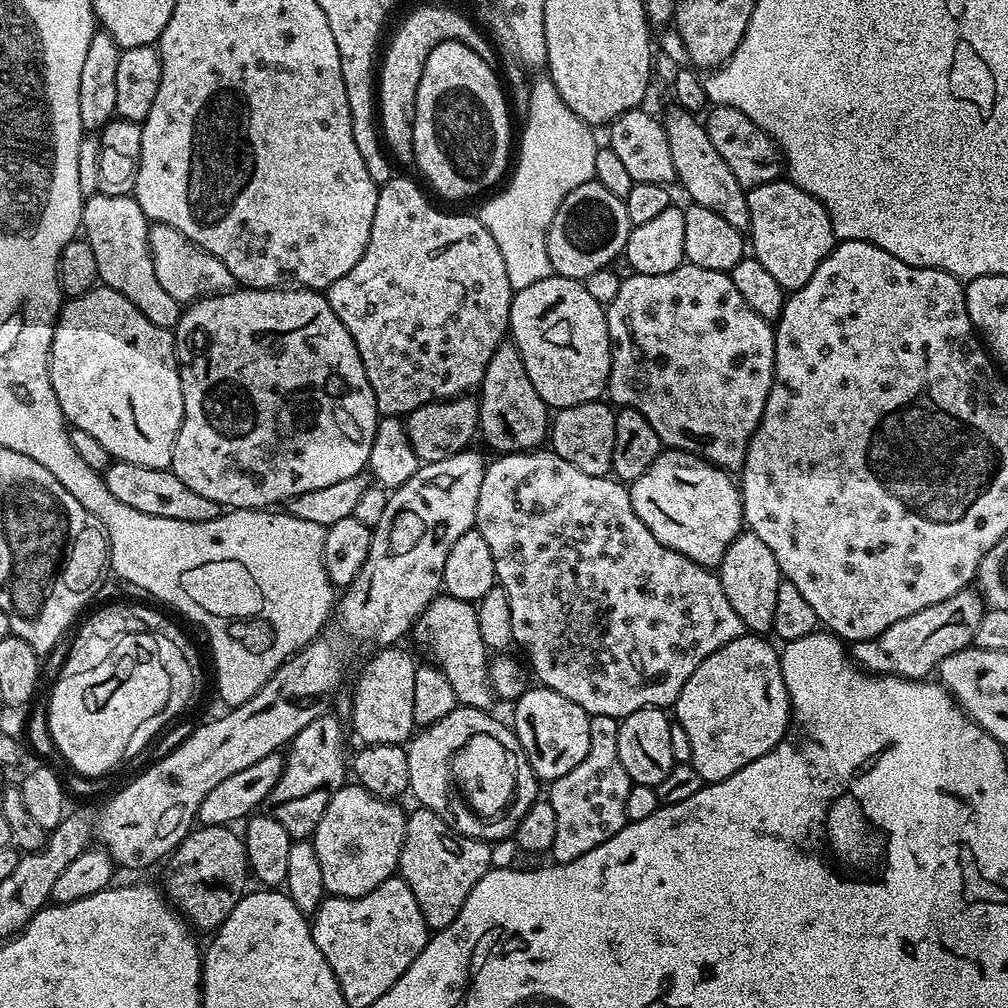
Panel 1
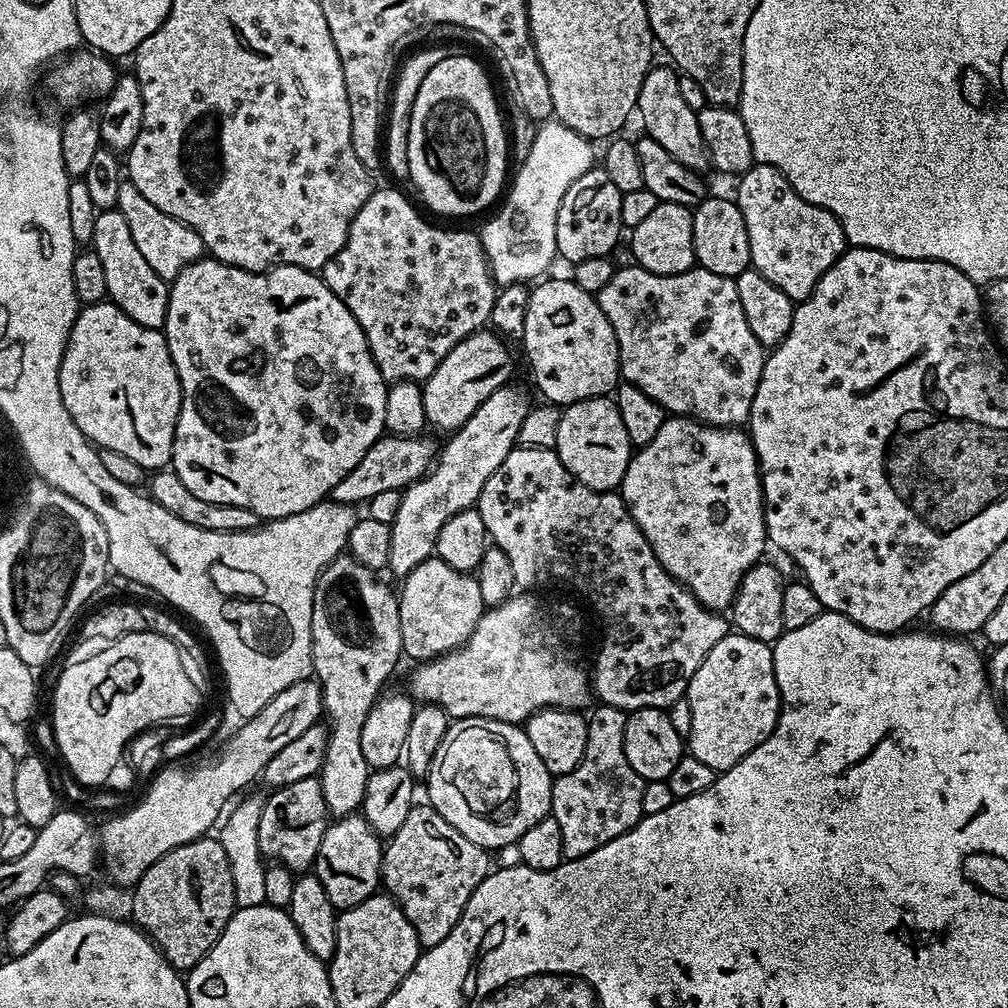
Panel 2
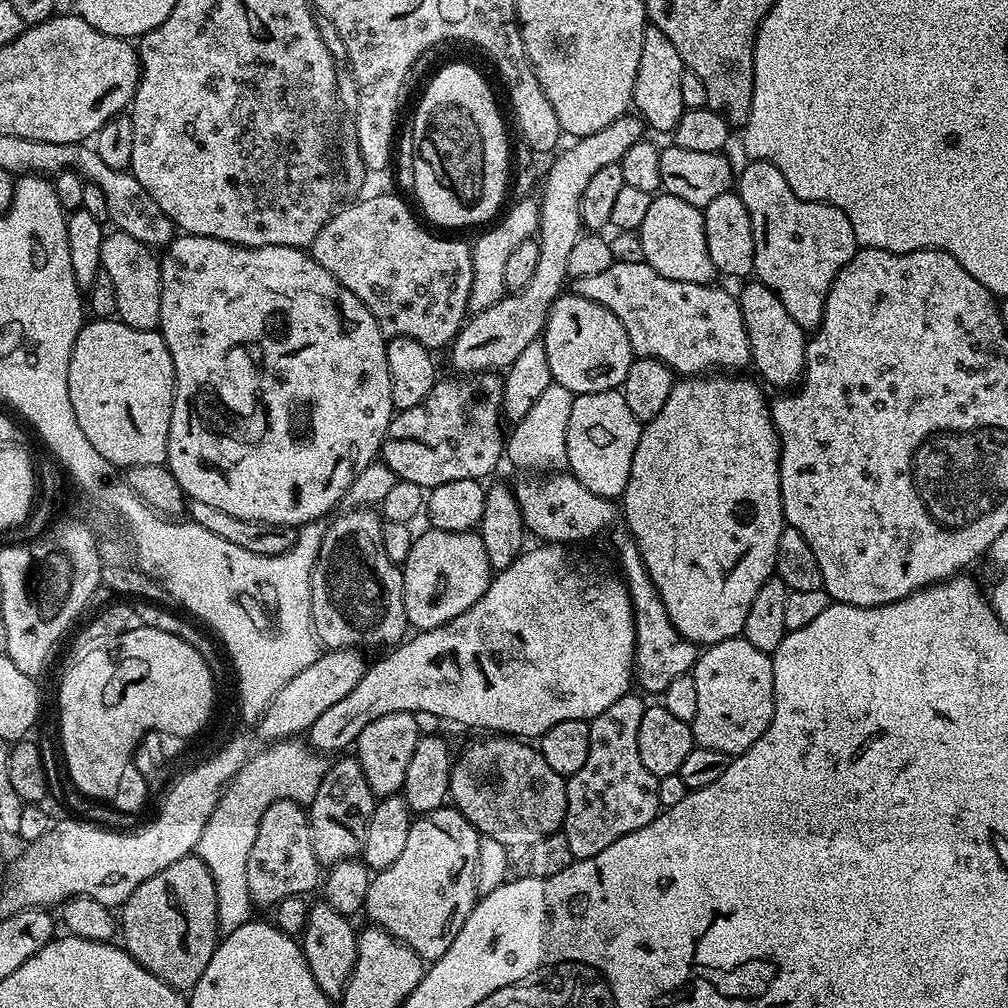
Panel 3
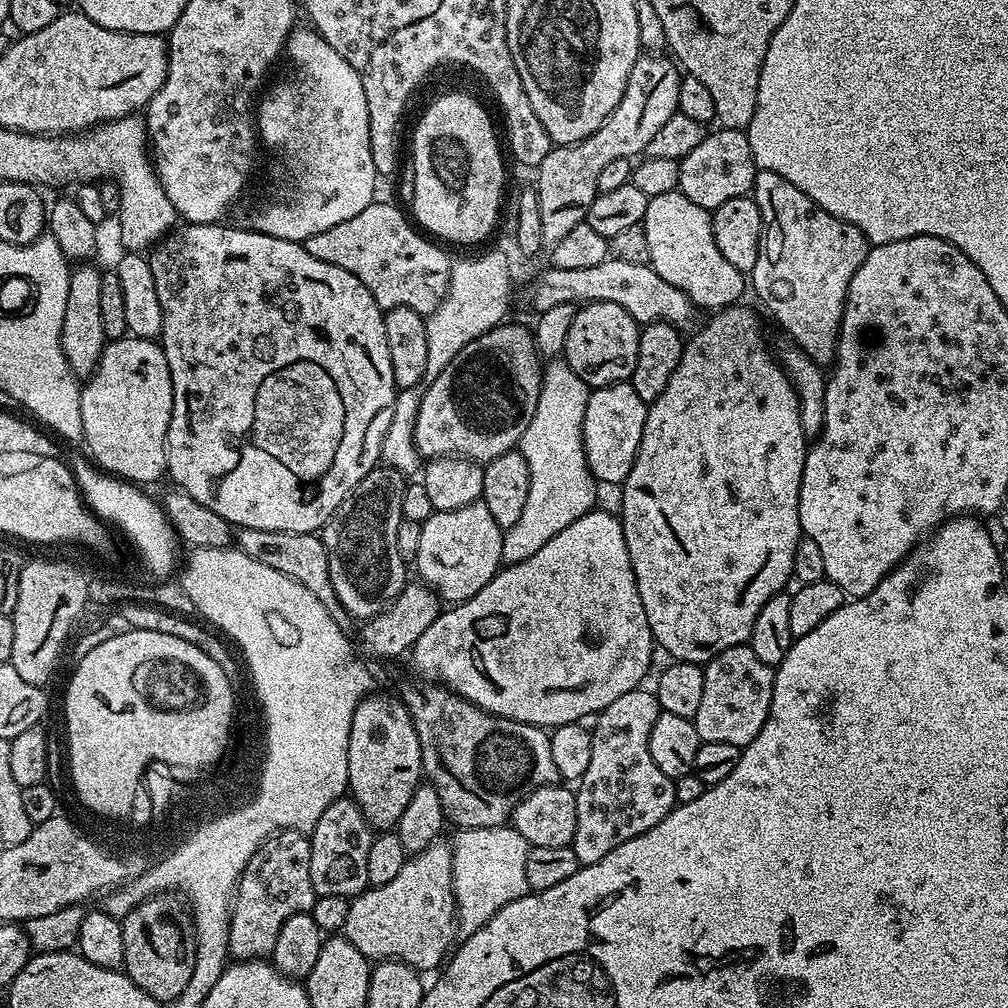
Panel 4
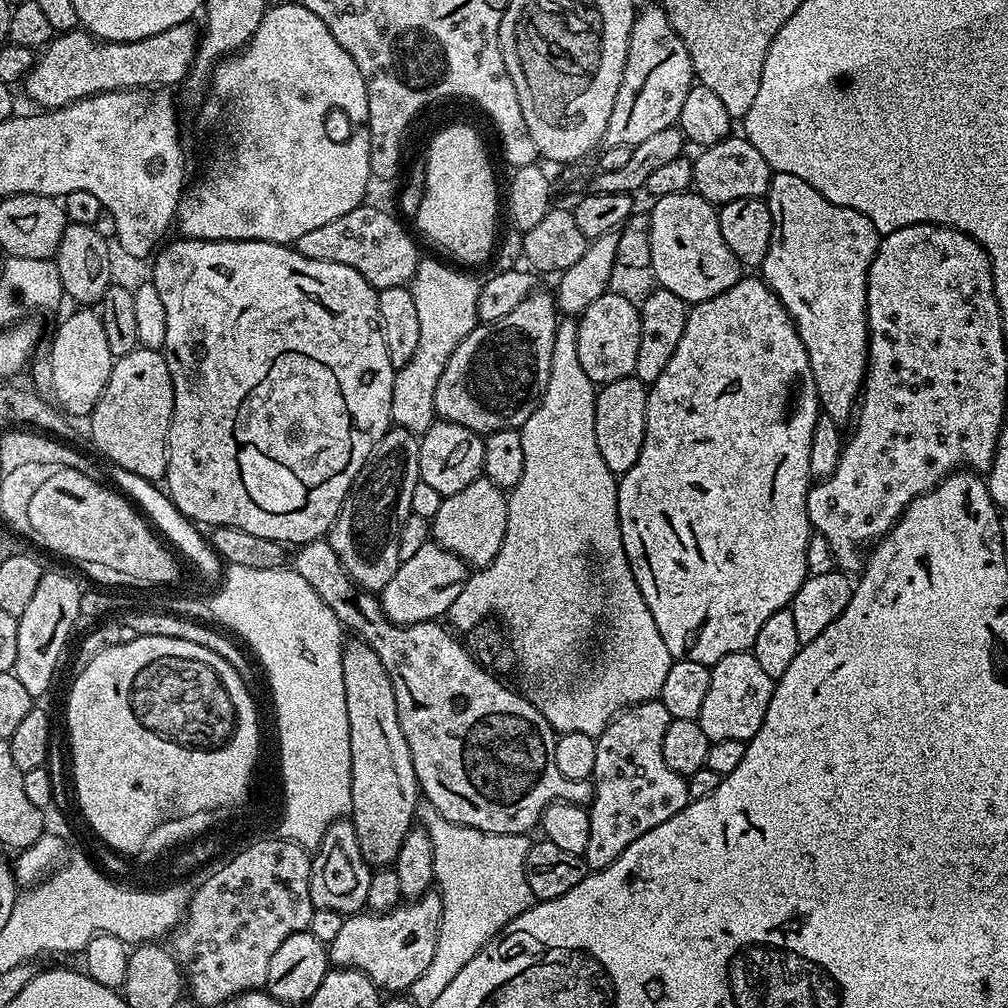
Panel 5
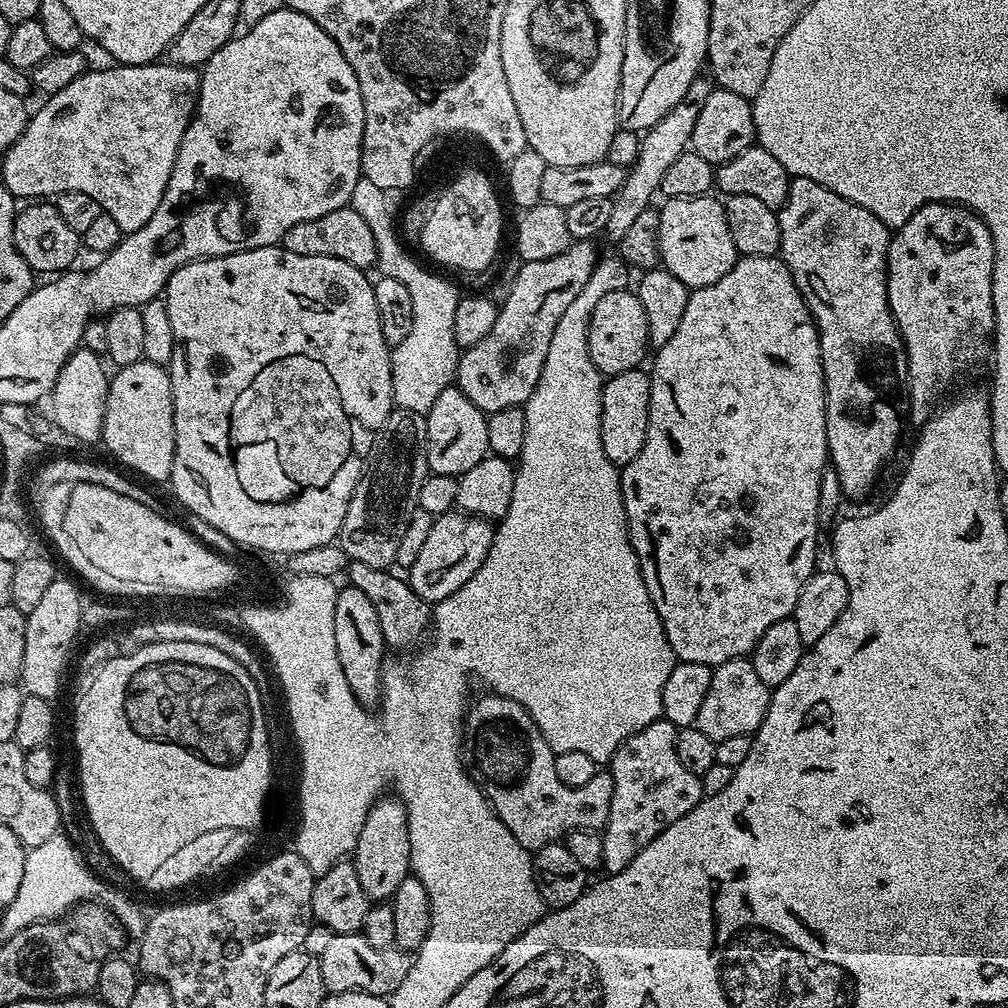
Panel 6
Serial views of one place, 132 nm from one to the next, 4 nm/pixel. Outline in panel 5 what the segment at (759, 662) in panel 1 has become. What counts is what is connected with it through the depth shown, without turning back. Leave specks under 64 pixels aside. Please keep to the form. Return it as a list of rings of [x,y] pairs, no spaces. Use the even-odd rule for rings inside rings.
[[[751,651],[726,654],[726,658],[711,665],[711,670],[710,690],[706,690],[706,699],[702,701],[700,711],[702,730],[706,730],[709,741],[751,740],[754,734],[758,734],[762,718],[766,718],[766,706],[770,706],[774,677],[758,666],[758,658],[754,658]]]

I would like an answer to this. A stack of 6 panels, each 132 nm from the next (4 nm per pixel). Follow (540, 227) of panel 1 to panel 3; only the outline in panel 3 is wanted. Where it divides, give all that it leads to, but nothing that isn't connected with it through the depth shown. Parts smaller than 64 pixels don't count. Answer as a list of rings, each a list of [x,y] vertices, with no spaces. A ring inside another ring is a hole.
[[[527,198],[517,199],[513,204],[513,208],[508,213],[505,211],[491,227],[484,230],[489,230],[489,232],[482,233],[477,238],[476,244],[473,243],[471,245],[472,285],[470,286],[468,306],[473,313],[483,312],[484,309],[492,305],[498,294],[505,291],[505,286],[502,282],[502,269],[506,267],[506,258],[510,258],[510,254],[514,254],[514,249],[521,242],[533,239],[540,231],[539,203],[535,199]]]

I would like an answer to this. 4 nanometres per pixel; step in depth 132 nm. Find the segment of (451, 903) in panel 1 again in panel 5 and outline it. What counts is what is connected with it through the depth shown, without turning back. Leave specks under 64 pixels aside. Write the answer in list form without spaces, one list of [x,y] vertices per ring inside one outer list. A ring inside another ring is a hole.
[[[430,890],[420,899],[401,902],[388,912],[364,910],[349,915],[334,942],[327,945],[328,959],[335,967],[353,968],[366,974],[366,978],[385,993],[407,993],[412,984],[426,974],[426,966],[434,959],[443,909],[439,891]]]

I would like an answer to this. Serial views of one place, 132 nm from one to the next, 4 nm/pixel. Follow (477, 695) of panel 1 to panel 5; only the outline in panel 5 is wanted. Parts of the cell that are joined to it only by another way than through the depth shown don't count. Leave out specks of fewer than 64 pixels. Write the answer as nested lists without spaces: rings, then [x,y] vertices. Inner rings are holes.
[[[486,479],[470,482],[470,486],[441,499],[438,514],[430,521],[430,536],[440,547],[453,552],[473,569],[486,567],[498,554],[502,538],[506,538],[508,521],[508,496],[505,489],[494,486]]]

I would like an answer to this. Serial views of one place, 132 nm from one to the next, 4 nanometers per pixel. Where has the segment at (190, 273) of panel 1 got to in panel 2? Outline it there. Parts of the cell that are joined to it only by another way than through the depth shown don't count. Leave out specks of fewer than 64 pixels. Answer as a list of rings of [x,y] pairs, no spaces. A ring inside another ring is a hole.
[[[131,182],[121,183],[115,211],[120,212],[122,218],[126,218],[126,223],[130,225],[130,235],[134,237],[142,258],[146,258],[150,270],[154,270],[154,274],[158,274],[163,280],[171,282],[182,269],[205,255],[206,249],[202,238],[198,238],[198,234],[194,234],[190,226],[170,218],[170,214],[162,214],[162,210],[152,205],[140,193],[138,186]]]

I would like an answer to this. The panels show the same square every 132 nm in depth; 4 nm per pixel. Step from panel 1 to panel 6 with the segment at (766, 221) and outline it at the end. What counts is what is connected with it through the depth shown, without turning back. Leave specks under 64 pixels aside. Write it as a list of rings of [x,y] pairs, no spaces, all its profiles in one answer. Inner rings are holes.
[[[801,176],[789,179],[788,197],[778,215],[779,255],[790,270],[809,314],[816,321],[820,339],[830,466],[838,474],[841,493],[847,499],[849,496],[852,500],[860,500],[875,486],[880,471],[895,454],[908,416],[908,356],[886,298],[890,229],[870,214],[870,210]]]

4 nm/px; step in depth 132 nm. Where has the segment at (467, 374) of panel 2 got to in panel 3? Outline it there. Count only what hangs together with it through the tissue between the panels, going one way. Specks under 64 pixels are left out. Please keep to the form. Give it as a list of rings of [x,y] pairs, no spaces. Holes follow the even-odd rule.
[[[625,114],[616,119],[610,126],[606,126],[594,134],[573,139],[571,141],[572,145],[565,152],[560,150],[555,153],[554,159],[556,161],[549,166],[548,173],[543,173],[542,187],[538,192],[538,203],[540,206],[540,231],[538,233],[540,253],[538,254],[538,267],[534,269],[530,282],[526,282],[523,290],[501,295],[499,299],[484,309],[483,312],[469,315],[465,319],[464,324],[460,328],[460,333],[457,334],[455,340],[450,345],[452,364],[457,368],[455,370],[457,373],[499,373],[501,370],[509,368],[514,362],[514,358],[518,358],[518,354],[522,354],[522,350],[526,350],[526,346],[530,346],[530,342],[541,339],[548,312],[552,309],[552,304],[555,300],[562,295],[563,288],[560,287],[564,283],[565,287],[570,280],[566,265],[570,262],[570,250],[574,247],[574,242],[578,242],[578,238],[582,235],[582,225],[580,222],[582,190],[586,190],[590,178],[594,178],[594,174],[598,174],[598,170],[602,170],[602,166],[619,164],[622,154],[626,154],[626,150],[630,150],[630,146],[634,146],[634,142],[641,140],[645,132],[646,125],[639,115]]]

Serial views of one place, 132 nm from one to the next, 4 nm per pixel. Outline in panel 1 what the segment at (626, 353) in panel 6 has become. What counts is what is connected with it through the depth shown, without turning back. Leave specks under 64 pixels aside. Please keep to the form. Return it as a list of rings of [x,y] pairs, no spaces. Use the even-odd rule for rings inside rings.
[[[555,274],[534,282],[534,286],[515,289],[510,318],[508,319],[511,343],[526,362],[526,374],[534,382],[534,390],[548,403],[549,409],[559,410],[600,400],[608,387],[612,365],[612,343],[608,337],[608,314],[605,305],[594,302],[583,283]]]

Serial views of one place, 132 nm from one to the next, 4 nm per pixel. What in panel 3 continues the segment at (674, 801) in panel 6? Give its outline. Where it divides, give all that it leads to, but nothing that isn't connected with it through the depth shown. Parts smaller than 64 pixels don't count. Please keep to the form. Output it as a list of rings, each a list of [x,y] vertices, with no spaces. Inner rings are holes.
[[[629,694],[606,706],[602,714],[590,721],[590,751],[586,754],[586,762],[582,770],[566,780],[566,818],[562,830],[566,834],[566,843],[570,845],[573,860],[585,860],[594,858],[594,854],[602,854],[610,842],[634,830],[642,830],[642,826],[646,826],[662,811],[658,802],[659,779],[650,774],[646,766],[642,766],[642,758],[638,755],[638,722],[645,707],[645,701],[640,701],[635,694]]]

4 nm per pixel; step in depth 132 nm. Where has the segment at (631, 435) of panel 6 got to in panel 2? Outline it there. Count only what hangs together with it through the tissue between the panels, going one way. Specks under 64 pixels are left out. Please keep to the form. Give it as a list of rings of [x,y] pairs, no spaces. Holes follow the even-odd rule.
[[[595,396],[569,404],[561,411],[554,451],[562,466],[566,466],[566,470],[570,470],[582,486],[590,486],[590,490],[599,492],[615,492],[626,474],[626,466],[632,460],[634,445],[626,434],[615,399]]]

